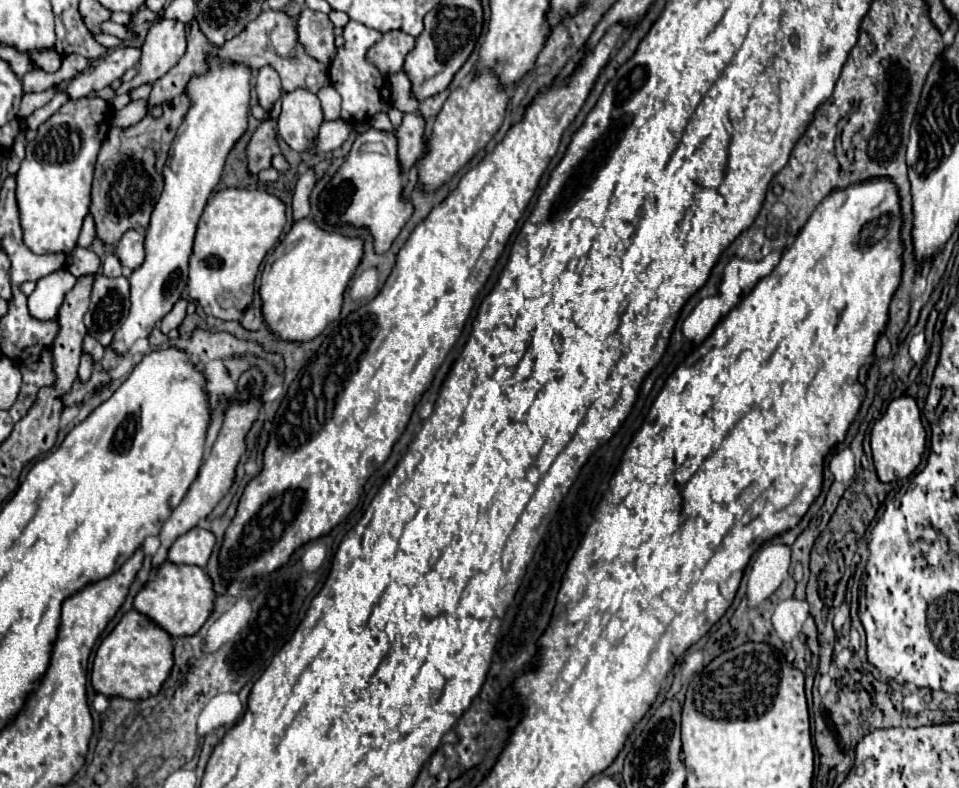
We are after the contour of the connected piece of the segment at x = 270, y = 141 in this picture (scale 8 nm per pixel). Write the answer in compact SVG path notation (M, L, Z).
M271 118L265 119L248 144L248 170L252 174L270 168L270 158L280 153L276 139L277 123L272 121Z

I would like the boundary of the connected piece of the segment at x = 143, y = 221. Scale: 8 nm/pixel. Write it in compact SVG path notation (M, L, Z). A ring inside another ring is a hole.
M180 94L176 100L162 104L162 116L154 118L152 114L144 116L136 126L116 128L112 126L96 162L94 184L92 184L92 206L90 214L96 224L96 236L104 244L116 244L120 236L134 228L146 230L150 224L152 208L160 198L164 188L164 162L168 158L170 144L176 136L178 122L184 120L188 110L188 96Z

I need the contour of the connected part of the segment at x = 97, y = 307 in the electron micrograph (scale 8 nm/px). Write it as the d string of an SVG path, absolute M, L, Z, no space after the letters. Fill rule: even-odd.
M98 274L92 288L92 302L90 310L84 318L88 332L94 334L102 346L112 342L116 328L124 324L128 316L128 276L122 274L120 278L106 278Z

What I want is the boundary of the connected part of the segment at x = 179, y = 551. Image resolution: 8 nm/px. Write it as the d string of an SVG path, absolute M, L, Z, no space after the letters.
M192 528L172 544L168 560L174 564L194 564L204 568L212 556L214 546L216 546L216 536L210 530Z

